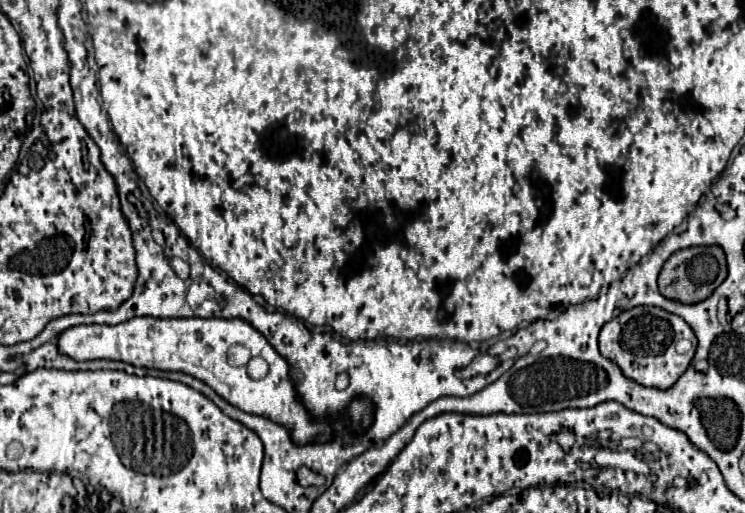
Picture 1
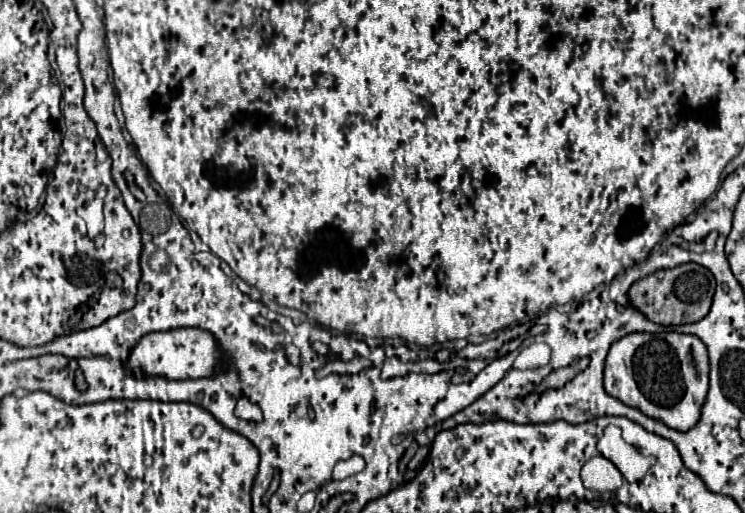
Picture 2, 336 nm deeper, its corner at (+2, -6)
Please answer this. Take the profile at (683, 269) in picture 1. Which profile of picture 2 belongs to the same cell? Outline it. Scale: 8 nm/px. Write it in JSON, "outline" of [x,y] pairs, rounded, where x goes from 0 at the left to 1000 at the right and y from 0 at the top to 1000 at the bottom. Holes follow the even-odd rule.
{"outline":[[[915,513],[902,524],[886,524],[881,532],[872,532],[862,544],[856,544],[843,575],[854,602],[859,602],[870,622],[886,630],[886,634],[915,634],[915,630],[932,630],[942,622],[956,595],[961,548],[958,536],[937,517],[937,513]]]}

